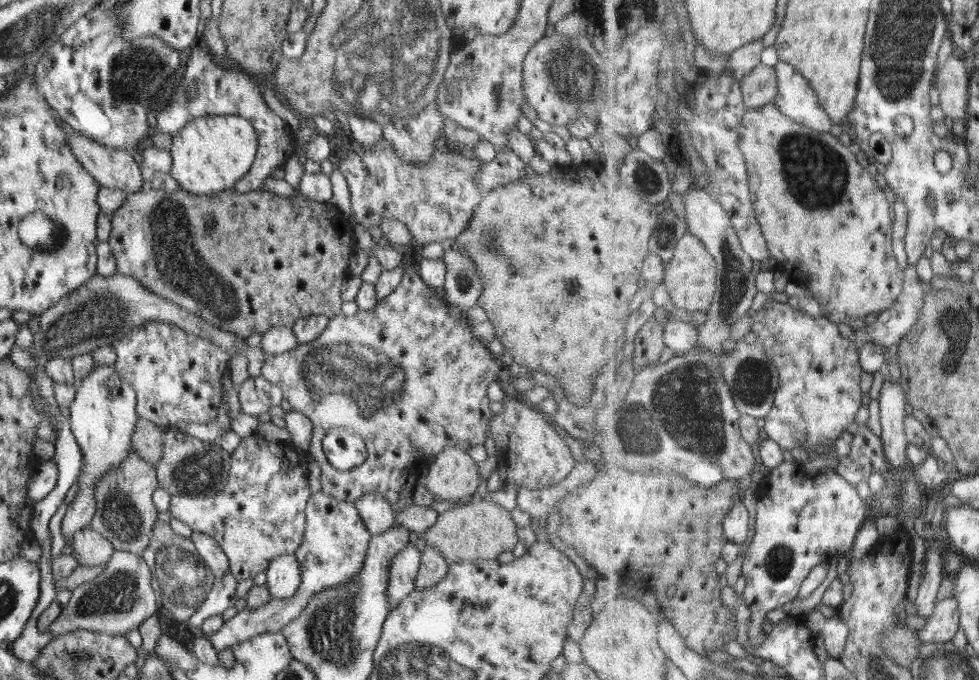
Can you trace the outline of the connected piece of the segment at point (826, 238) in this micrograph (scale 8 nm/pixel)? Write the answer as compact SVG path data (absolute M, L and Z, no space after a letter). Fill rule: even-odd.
M776 102L761 107L749 107L739 131L742 137L741 148L746 153L751 169L753 201L763 224L764 232L771 243L775 261L783 261L784 264L788 264L788 272L792 272L792 280L800 280L802 284L807 284L828 316L837 323L852 322L856 318L865 319L866 316L870 316L874 312L880 314L892 308L903 295L907 282L907 271L902 270L902 264L894 252L894 222L896 222L896 218L894 217L894 210L892 210L892 202L890 202L884 186L876 180L876 175L874 176L868 167L864 166L858 159L858 153L852 152L838 136L834 136L832 131L817 131L815 128L788 116Z

